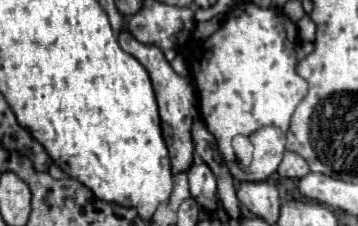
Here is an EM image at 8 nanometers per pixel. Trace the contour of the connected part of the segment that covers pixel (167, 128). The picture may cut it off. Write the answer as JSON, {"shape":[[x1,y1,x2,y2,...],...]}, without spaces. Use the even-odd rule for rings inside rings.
{"shape":[[123,28,119,34,119,46,129,52,131,56,135,56,145,70,151,76,153,82,153,90,155,90,155,98,157,98,157,106,159,106,159,116,161,116,161,126,163,126,163,136,169,148,169,156,171,156,171,168,173,174,187,170,193,164,193,140,191,140,191,126,197,112,197,92,195,92,195,84,191,82,191,78,179,76,175,74,175,70,171,68,171,64,165,60,163,50,155,48,155,46,147,46,139,40,135,40,135,36,131,36,131,32,127,28]]}

